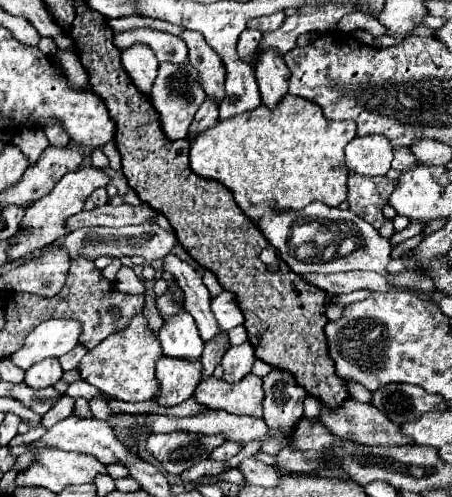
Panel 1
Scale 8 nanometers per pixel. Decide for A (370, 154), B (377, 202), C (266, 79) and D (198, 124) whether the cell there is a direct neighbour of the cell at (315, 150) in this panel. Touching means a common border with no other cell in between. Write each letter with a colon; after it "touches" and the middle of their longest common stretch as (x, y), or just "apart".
A: touches (344, 155)
B: touches (346, 186)
C: touches (276, 106)
D: touches (205, 130)

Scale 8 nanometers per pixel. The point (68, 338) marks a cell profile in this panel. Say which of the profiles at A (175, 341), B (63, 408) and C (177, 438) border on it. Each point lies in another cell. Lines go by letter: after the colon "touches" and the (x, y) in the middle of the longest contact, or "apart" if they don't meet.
A: apart
B: apart
C: apart

